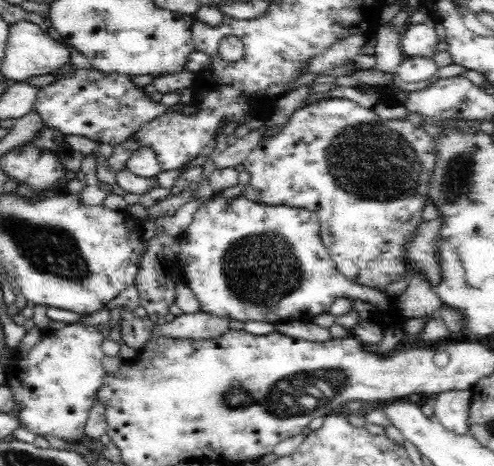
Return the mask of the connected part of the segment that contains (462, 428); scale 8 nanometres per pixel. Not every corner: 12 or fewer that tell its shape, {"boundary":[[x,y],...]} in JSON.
{"boundary":[[447,390],[431,398],[432,419],[467,434],[469,390]]}

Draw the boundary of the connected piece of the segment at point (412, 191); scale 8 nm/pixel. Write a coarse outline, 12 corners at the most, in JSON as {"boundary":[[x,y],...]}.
{"boundary":[[297,108],[241,195],[314,211],[346,281],[408,281],[435,137]]}

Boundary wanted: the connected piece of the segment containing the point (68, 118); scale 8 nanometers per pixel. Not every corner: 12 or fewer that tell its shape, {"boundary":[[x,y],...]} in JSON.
{"boundary":[[80,69],[42,86],[43,124],[118,146],[168,106],[128,76]]}

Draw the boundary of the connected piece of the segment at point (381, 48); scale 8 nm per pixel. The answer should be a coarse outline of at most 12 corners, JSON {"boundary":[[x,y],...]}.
{"boundary":[[380,25],[373,53],[378,72],[397,74],[406,58],[398,31]]}

